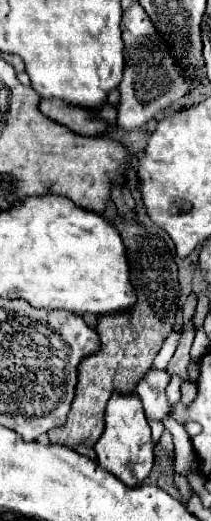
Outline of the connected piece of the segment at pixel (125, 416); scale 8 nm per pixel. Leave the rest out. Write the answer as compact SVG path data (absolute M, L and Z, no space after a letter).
M113 395L107 403L105 411L105 431L101 439L95 445L97 463L113 473L119 481L123 481L127 487L137 487L143 483L143 479L149 475L153 467L153 443L151 443L151 427L147 423L143 405L139 397L133 395Z

